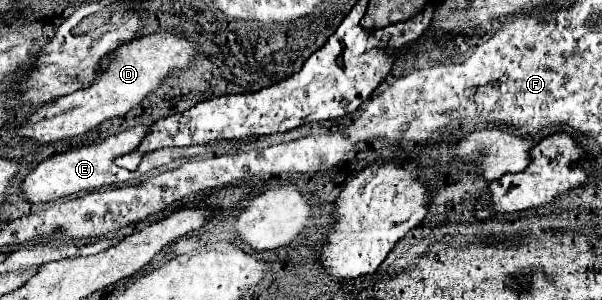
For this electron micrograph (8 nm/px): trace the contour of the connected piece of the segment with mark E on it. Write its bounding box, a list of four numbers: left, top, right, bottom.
[23,125,149,203]

